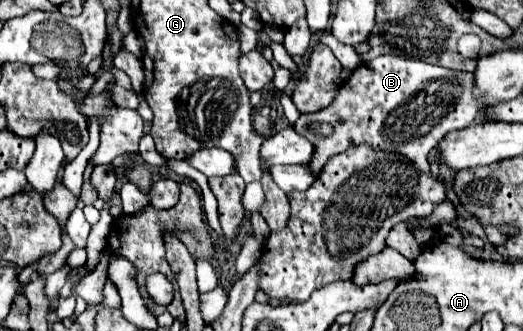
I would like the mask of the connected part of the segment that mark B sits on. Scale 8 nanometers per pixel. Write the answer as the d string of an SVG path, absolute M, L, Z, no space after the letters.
M387 53L387 55L375 57L373 61L361 63L351 73L351 77L341 85L341 91L339 91L337 99L333 101L333 107L327 107L325 111L311 113L311 115L301 115L293 127L301 135L305 135L309 131L311 123L333 123L333 127L335 127L333 135L329 135L329 137L309 131L309 137L313 137L313 145L317 145L317 155L313 155L313 159L309 163L313 167L313 171L321 171L331 155L341 153L349 147L355 147L357 143L369 143L375 149L397 151L397 153L409 157L417 165L419 171L429 173L429 163L427 163L429 151L449 131L469 127L473 123L473 119L477 117L477 113L481 111L481 107L477 107L471 91L473 91L473 73L449 71L449 69L429 65L429 63L423 63L417 59L403 59L403 57Z

